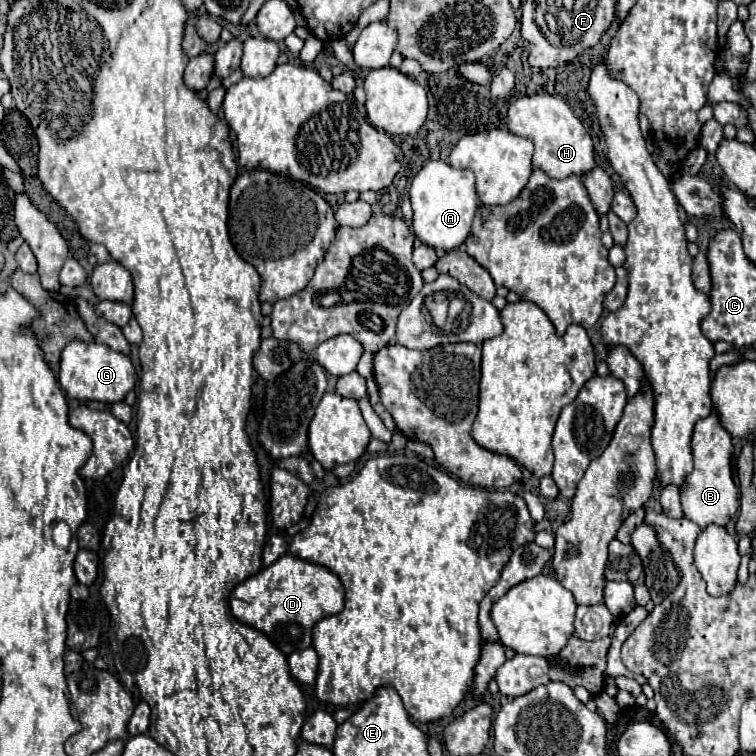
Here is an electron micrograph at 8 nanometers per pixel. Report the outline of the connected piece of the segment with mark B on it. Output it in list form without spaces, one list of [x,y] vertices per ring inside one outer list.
[[[715,412],[709,418],[703,418],[695,424],[695,432],[691,438],[693,452],[693,472],[687,474],[683,490],[681,490],[681,508],[683,516],[695,522],[701,530],[709,524],[727,526],[729,520],[739,510],[739,494],[731,476],[731,434],[723,430]]]

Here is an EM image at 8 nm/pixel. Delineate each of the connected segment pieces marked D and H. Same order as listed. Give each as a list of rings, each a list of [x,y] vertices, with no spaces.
[[[291,554],[281,556],[275,564],[263,568],[255,576],[243,580],[231,592],[231,612],[233,616],[263,632],[285,656],[311,646],[313,626],[343,610],[345,596],[341,580],[327,568],[319,564],[305,562]]]
[[[531,94],[515,98],[505,116],[505,124],[513,134],[529,136],[535,144],[533,168],[547,172],[551,178],[567,178],[571,174],[585,174],[595,166],[593,140],[583,128],[581,120],[573,114],[571,106],[553,94]]]

